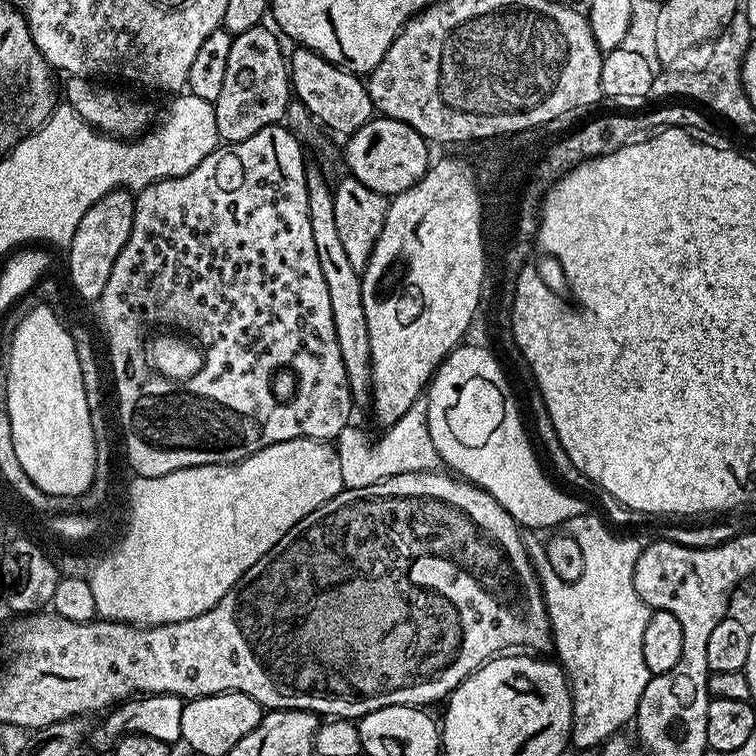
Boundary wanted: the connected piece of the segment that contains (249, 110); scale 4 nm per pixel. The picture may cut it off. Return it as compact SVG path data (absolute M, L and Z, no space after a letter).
M264 27L235 33L232 40L222 94L214 101L218 134L221 141L229 144L242 142L266 126L281 123L288 115L288 106L294 96L290 64L286 52L280 49L281 37L271 27Z

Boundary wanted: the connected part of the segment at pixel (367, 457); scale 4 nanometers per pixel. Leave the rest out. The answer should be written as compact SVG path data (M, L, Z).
M420 395L414 400L398 421L389 425L378 444L366 448L365 434L349 422L339 431L334 441L341 467L345 488L361 489L362 486L374 485L386 477L394 477L402 473L435 471L440 465L440 456L434 450L434 442L430 439L428 424L429 402L427 395Z

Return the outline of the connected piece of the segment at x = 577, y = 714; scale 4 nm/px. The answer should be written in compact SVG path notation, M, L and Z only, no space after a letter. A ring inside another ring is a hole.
M585 514L578 518L570 518L566 525L566 534L570 538L574 538L574 542L578 542L578 546L582 550L581 576L574 578L574 582L566 582L562 578L558 578L558 574L554 574L554 570L544 566L539 569L538 579L540 590L544 593L544 605L548 611L550 626L552 627L554 656L562 669L563 675L568 677L568 687L572 689L572 700L570 703L570 723L572 725L571 747L576 750L582 748L599 749L604 741L617 735L623 729L620 728L623 724L631 725L633 723L636 711L638 710L638 702L642 698L642 690L646 690L648 685L650 673L646 666L646 658L642 658L642 637L646 635L646 622L650 615L650 609L646 602L642 602L642 598L638 598L638 590L634 590L634 566L640 557L642 544L641 541L636 541L632 536L615 536L598 517L591 516L591 514Z

